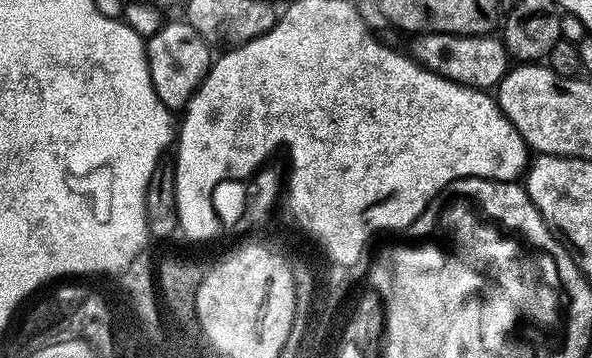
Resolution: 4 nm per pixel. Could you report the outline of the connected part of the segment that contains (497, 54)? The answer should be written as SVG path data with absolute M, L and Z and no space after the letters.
M452 32L418 33L411 50L412 59L440 77L482 90L496 89L511 67L511 57L496 35L459 36Z

